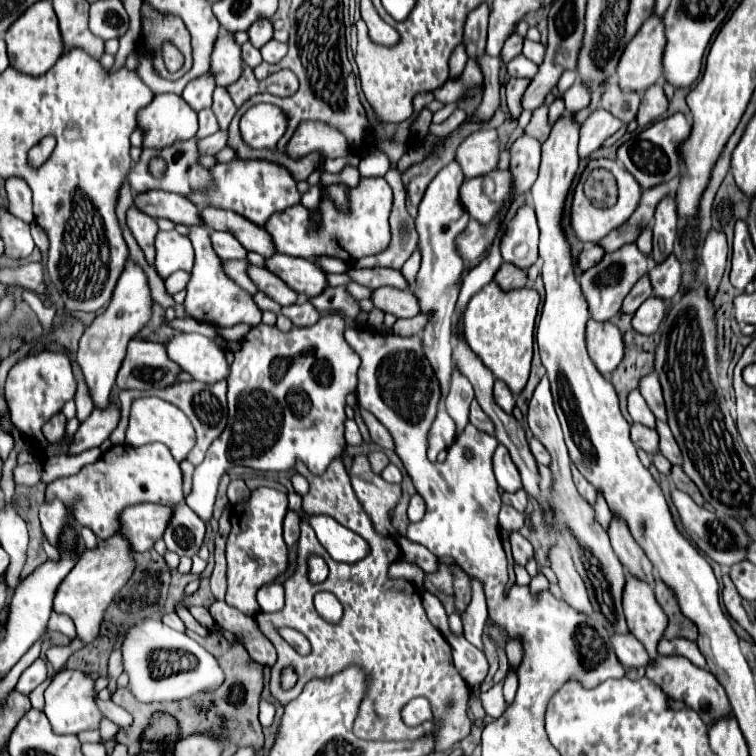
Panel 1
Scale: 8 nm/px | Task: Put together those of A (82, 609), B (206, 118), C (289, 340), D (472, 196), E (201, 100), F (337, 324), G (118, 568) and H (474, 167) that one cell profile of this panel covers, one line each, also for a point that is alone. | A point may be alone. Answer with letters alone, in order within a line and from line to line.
A G
B
C F
D
E
H

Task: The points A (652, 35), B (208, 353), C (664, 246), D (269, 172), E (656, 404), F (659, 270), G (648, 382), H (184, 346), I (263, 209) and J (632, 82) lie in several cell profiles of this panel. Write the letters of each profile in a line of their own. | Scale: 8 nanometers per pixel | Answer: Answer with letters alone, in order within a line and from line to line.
A J
B H
C
D I
E G
F

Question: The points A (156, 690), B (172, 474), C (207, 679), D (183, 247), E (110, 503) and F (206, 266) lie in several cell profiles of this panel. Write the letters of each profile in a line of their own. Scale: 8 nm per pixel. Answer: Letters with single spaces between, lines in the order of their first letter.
A C
B E
D
F

